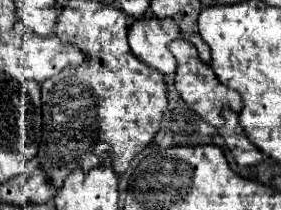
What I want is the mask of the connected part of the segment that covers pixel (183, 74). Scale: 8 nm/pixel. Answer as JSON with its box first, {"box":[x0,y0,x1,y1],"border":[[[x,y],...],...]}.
{"box":[169,39,243,127],"border":[[[177,39],[169,45],[171,53],[177,59],[177,73],[175,73],[175,89],[179,93],[179,97],[187,103],[187,107],[191,111],[195,111],[205,123],[213,125],[213,127],[221,127],[223,125],[223,117],[221,117],[221,109],[227,105],[231,111],[239,113],[243,109],[243,101],[235,91],[229,91],[225,85],[221,85],[213,73],[213,69],[203,63],[197,55],[197,49],[185,41],[185,39]]]}

